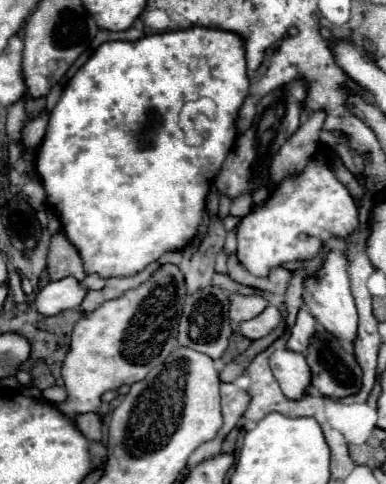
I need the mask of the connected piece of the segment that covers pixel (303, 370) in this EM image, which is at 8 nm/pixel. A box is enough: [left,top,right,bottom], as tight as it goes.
[270,351,310,401]

